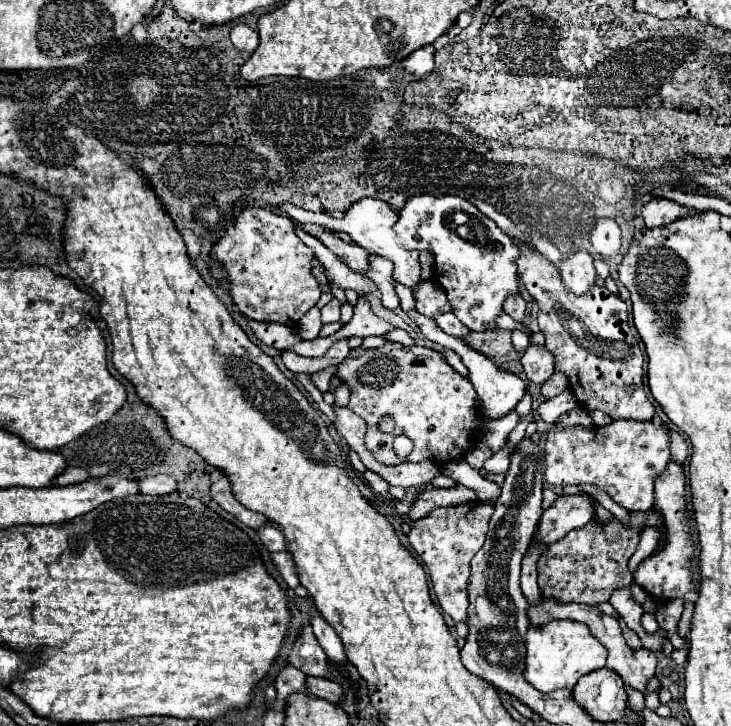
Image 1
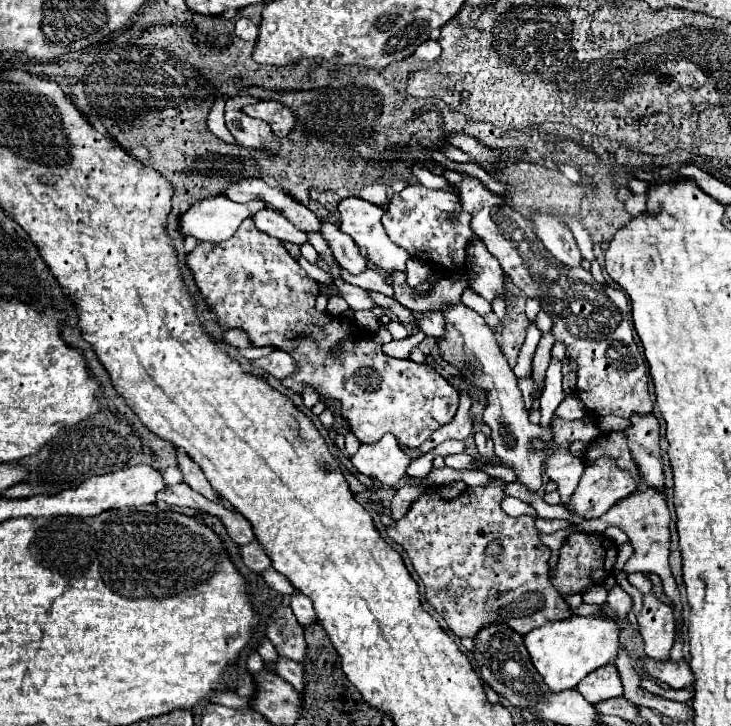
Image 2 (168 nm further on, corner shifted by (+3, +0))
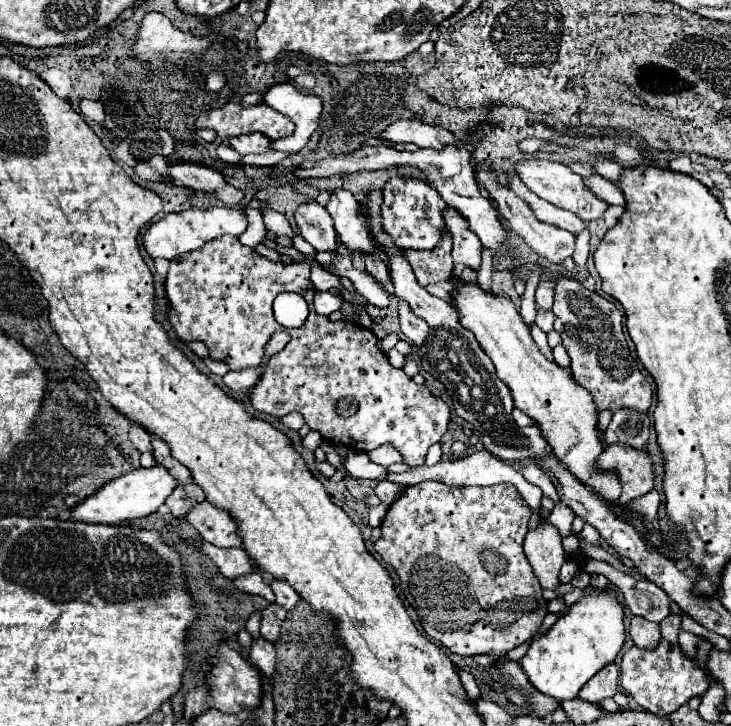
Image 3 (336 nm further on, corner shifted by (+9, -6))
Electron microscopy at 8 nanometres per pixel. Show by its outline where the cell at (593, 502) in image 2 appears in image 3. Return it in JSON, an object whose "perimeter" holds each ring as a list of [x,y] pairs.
{"perimeter":[[[617,443],[617,445],[607,445],[607,449],[599,455],[597,461],[601,469],[617,469],[619,479],[623,483],[621,505],[627,505],[629,501],[653,489],[655,469],[647,451],[637,451],[629,445]]]}

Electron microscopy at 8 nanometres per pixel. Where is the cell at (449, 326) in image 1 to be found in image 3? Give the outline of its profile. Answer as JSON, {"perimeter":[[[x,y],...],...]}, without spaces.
{"perimeter":[[[401,299],[399,301],[399,323],[401,323],[401,333],[413,343],[421,345],[429,333],[429,325],[423,319],[417,319],[413,311],[409,311],[409,305]]]}

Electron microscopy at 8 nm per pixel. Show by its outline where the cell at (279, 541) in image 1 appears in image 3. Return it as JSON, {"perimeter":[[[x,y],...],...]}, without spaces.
{"perimeter":[[[199,503],[195,511],[189,511],[187,521],[199,531],[199,535],[217,547],[241,547],[237,523],[229,511],[211,503]]]}

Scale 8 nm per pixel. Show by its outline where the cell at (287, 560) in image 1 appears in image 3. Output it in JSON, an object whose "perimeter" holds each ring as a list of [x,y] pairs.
{"perimeter":[[[201,539],[199,551],[203,555],[207,555],[215,563],[215,567],[223,573],[223,577],[227,577],[227,579],[235,579],[239,575],[253,571],[251,559],[243,549],[219,549]]]}

